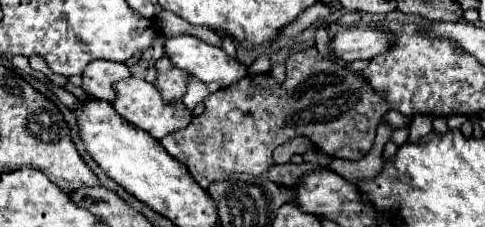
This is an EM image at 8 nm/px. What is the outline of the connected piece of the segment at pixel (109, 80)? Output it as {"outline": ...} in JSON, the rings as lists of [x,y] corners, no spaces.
{"outline":[[[91,61],[83,71],[83,91],[95,99],[103,99],[113,103],[113,83],[119,79],[131,77],[127,65],[113,61]]]}

